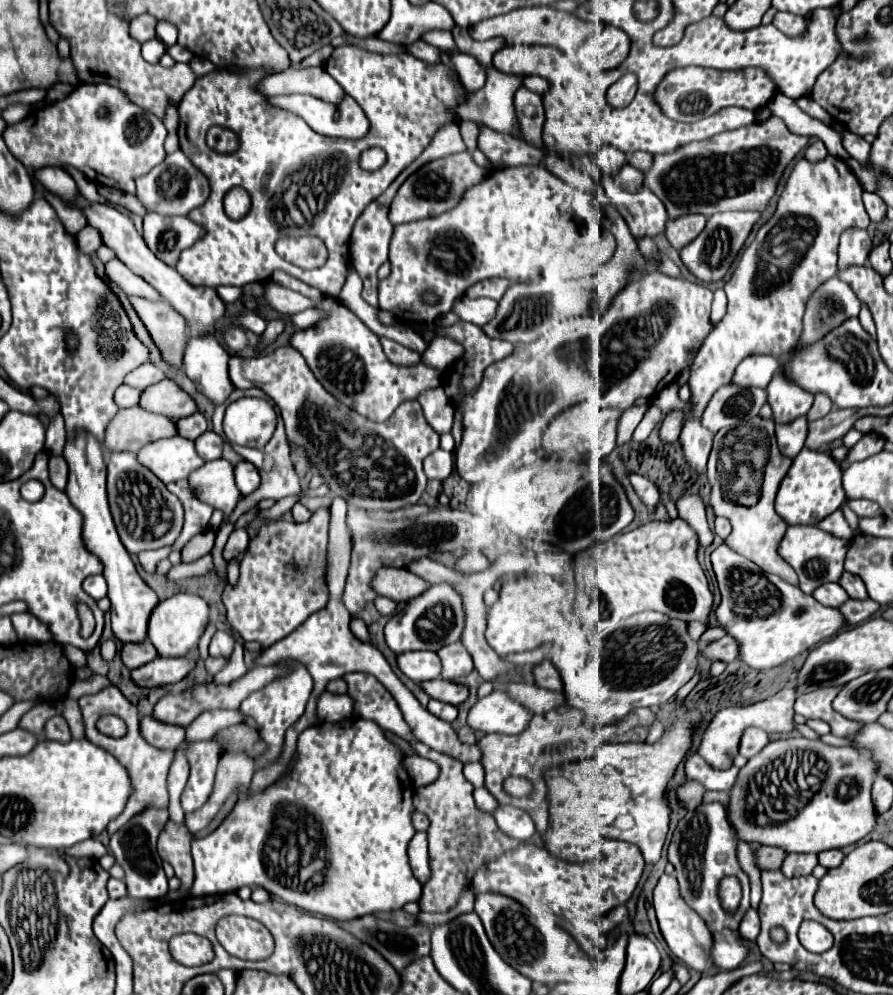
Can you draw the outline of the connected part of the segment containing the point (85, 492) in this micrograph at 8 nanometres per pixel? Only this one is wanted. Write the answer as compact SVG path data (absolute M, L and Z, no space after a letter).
M86 433L76 435L72 441L66 441L64 445L64 459L70 467L70 477L66 485L66 495L72 501L72 505L82 513L84 527L82 527L82 539L86 543L86 549L94 553L102 565L104 565L104 579L108 583L108 599L112 603L110 615L112 615L112 631L122 643L140 643L146 639L148 619L152 609L158 605L156 593L144 583L144 579L138 575L134 561L130 559L130 553L124 549L118 531L112 521L112 513L108 507L108 495L106 495L106 463L102 457L100 443Z

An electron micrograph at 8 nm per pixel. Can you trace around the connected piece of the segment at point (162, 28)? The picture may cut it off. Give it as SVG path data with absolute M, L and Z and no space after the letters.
M158 21L156 37L160 37L166 45L174 45L178 41L178 29L170 21Z

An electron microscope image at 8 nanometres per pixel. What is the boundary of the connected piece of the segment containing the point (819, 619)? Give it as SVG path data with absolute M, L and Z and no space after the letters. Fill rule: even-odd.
M726 545L714 549L712 567L722 593L722 603L716 609L716 619L720 625L724 625L728 635L738 639L740 659L752 669L778 667L812 649L814 645L830 639L844 627L844 615L838 613L838 609L820 605L812 595L800 593L798 587L782 581L776 575L764 573ZM774 595L778 597L776 611Z

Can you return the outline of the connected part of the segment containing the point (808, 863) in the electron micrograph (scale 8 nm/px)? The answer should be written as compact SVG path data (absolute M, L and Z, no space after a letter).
M790 853L784 863L782 863L782 871L788 875L788 877L796 877L796 875L808 875L812 873L812 869L818 865L818 857L816 855L796 855L796 853Z

